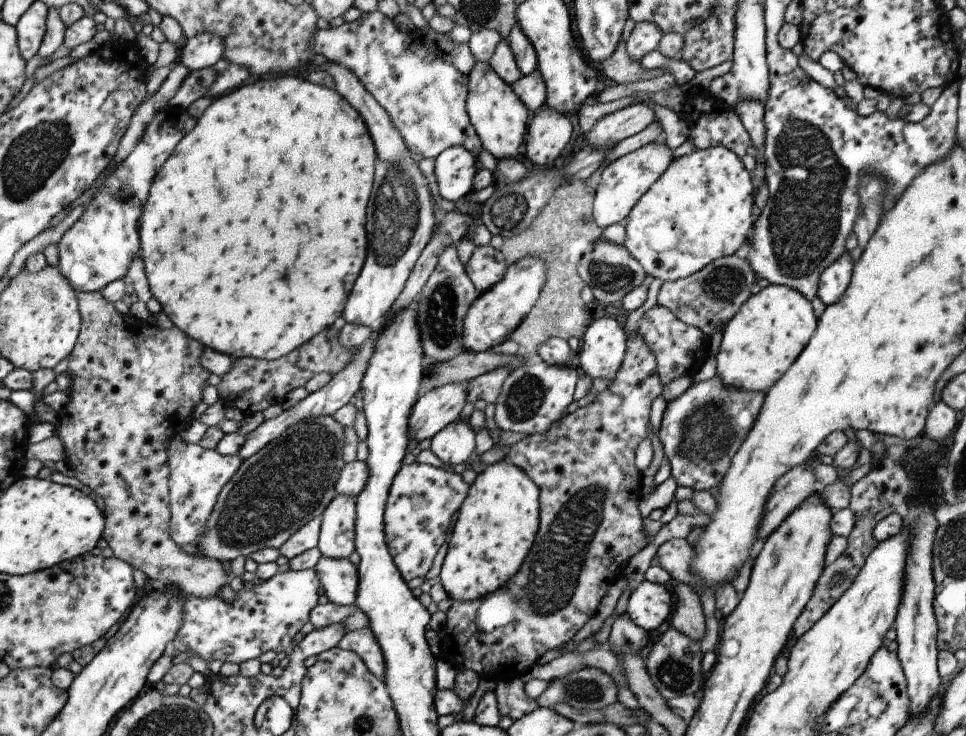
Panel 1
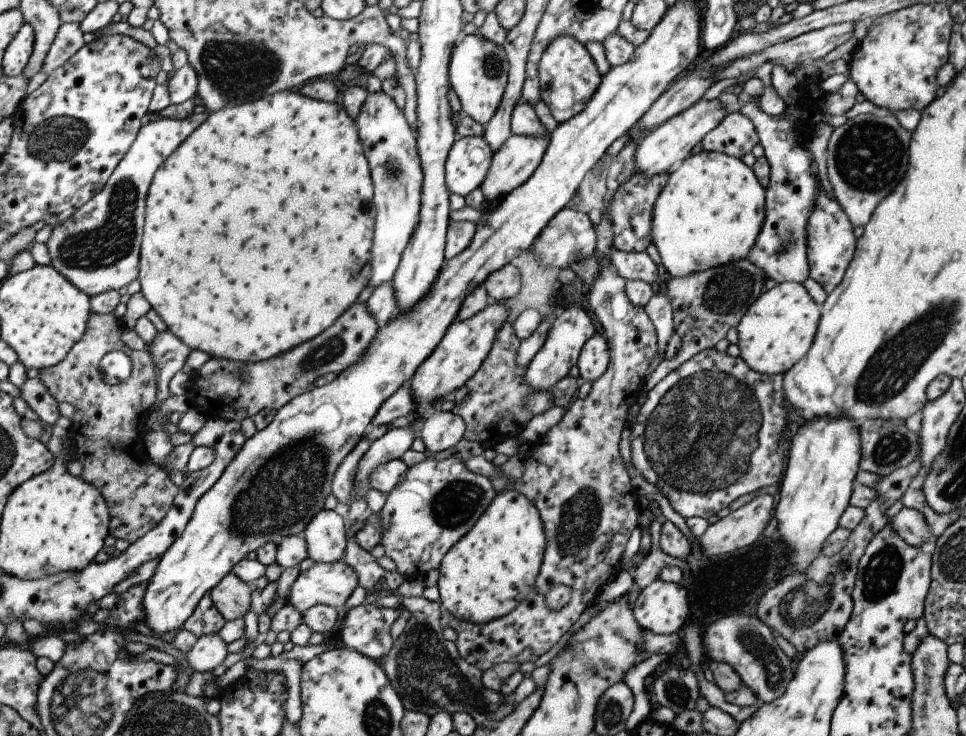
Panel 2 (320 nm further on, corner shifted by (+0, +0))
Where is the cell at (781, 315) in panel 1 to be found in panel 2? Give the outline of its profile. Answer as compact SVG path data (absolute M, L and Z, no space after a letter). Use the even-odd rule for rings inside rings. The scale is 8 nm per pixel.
M783 281L760 294L738 320L737 348L751 370L768 375L782 375L805 356L814 339L820 317L815 303L801 283Z

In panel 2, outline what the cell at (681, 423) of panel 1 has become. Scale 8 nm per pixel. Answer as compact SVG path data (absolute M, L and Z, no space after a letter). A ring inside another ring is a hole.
M714 347L700 350L646 392L635 420L628 425L630 463L668 500L679 516L707 519L739 496L777 484L785 462L784 447L777 446L777 440L781 440L781 429L788 423L788 406L783 406L783 400L782 375L758 373L740 356L731 357Z

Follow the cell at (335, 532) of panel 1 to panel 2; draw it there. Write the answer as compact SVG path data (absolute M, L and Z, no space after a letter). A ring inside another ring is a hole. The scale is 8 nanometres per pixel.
M364 436L361 437L336 466L332 481L330 482L330 492L338 502L349 502L350 490L352 489L357 463L363 454L365 454L368 446L369 441Z

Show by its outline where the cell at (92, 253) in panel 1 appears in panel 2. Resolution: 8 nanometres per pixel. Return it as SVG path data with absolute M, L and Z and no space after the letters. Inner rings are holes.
M191 113L182 119L156 118L143 123L129 150L119 160L103 188L65 222L53 227L46 242L52 265L90 297L115 291L138 278L137 256L143 224L143 200L155 170L209 115Z

